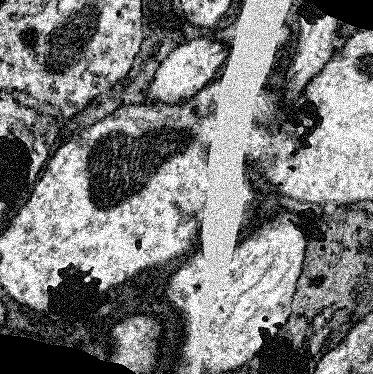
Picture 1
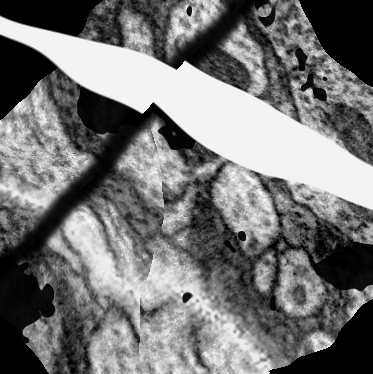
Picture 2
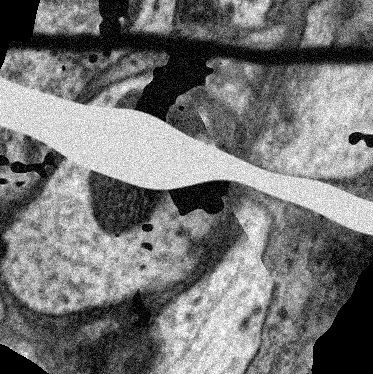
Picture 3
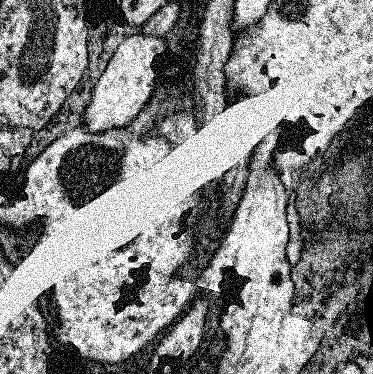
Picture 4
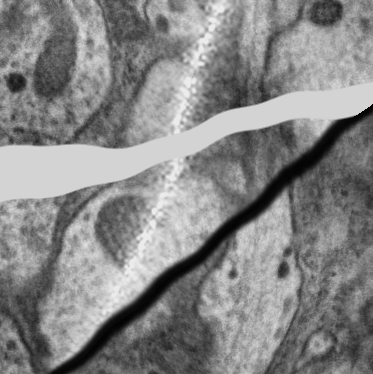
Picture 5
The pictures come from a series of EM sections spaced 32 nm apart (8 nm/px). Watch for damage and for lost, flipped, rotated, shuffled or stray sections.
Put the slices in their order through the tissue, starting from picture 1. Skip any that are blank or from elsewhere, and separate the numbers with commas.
1, 3, 5, 4, 2

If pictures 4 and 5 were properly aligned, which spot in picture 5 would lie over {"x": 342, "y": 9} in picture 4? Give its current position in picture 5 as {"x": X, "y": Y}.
{"x": 372, "y": 8}

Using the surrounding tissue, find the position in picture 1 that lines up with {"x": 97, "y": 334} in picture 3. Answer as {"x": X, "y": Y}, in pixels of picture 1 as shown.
{"x": 105, "y": 318}

